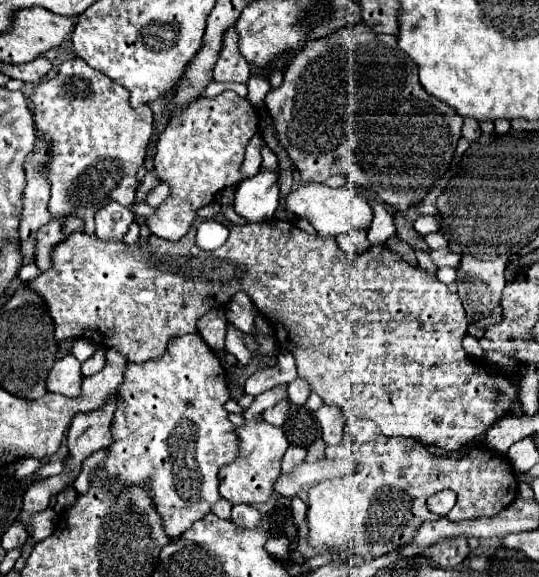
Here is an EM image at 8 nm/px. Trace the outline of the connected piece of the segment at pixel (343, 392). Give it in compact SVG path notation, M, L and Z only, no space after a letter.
M271 220L271 222L261 222L261 224L245 224L245 226L229 226L229 238L227 242L217 248L217 250L201 250L195 244L195 232L197 228L193 226L181 240L177 242L169 242L157 236L149 236L147 240L139 240L131 246L123 244L123 242L103 242L97 236L87 236L85 232L75 232L71 234L65 242L57 244L53 248L53 266L47 272L41 272L39 278L35 278L33 282L29 282L29 288L35 288L35 292L39 292L47 306L49 306L49 314L55 320L55 338L57 340L65 340L65 338L91 338L93 342L97 342L97 346L103 348L117 348L129 362L145 362L157 356L163 356L167 342L175 336L181 334L193 334L197 332L197 320L211 312L211 310L221 310L229 304L229 300L237 294L237 292L245 292L251 302L257 306L257 310L269 318L275 324L275 340L279 344L279 350L293 354L295 364L297 364L297 376L307 380L311 392L319 394L323 398L325 404L329 406L337 406L341 410L341 414L345 418L367 418L373 420L383 436L407 436L413 440L421 440L423 446L439 446L447 452L459 452L465 446L475 444L495 422L499 422L501 418L511 414L511 406L513 402L519 398L519 388L517 384L513 384L511 380L491 374L487 368L479 368L473 360L469 360L467 352L461 346L463 340L463 330L467 328L467 318L465 318L465 310L461 306L461 300L457 294L449 292L449 288L445 284L441 284L437 280L435 274L423 270L421 266L409 266L407 262L401 260L399 254L391 252L387 246L371 246L367 252L355 256L353 260L337 246L335 238L321 238L319 234L307 234L303 230L299 230L295 224L291 222L283 222L283 220Z

